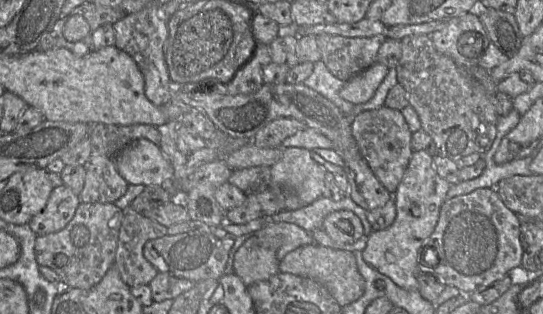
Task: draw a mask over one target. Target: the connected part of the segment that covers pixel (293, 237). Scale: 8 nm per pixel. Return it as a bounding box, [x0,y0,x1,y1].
[224,222,315,275]

